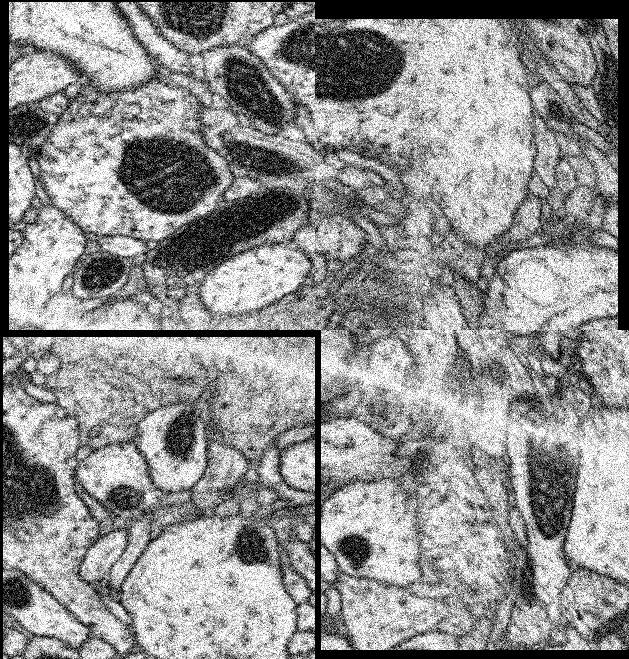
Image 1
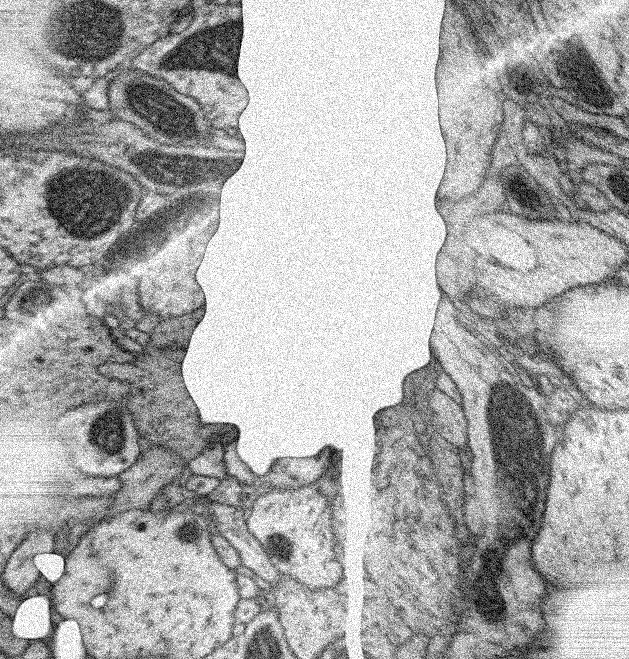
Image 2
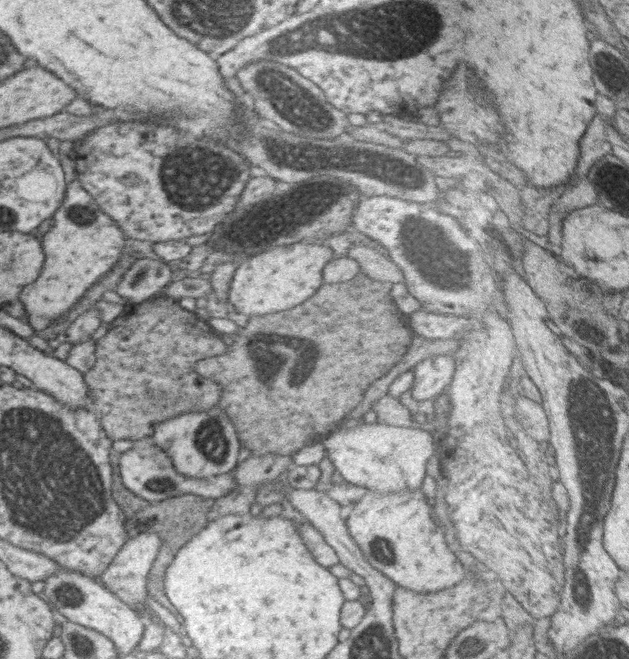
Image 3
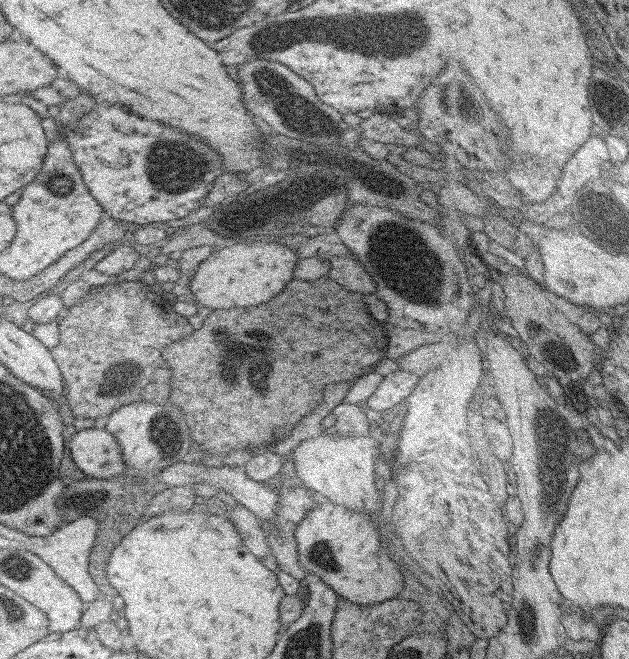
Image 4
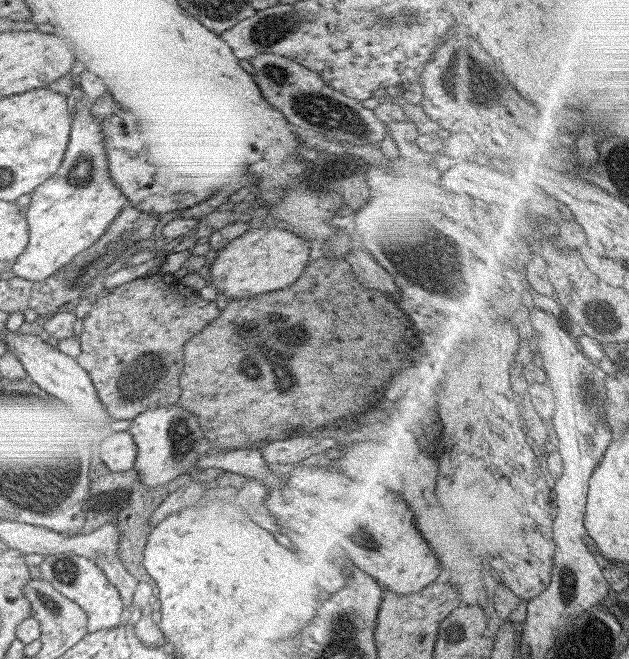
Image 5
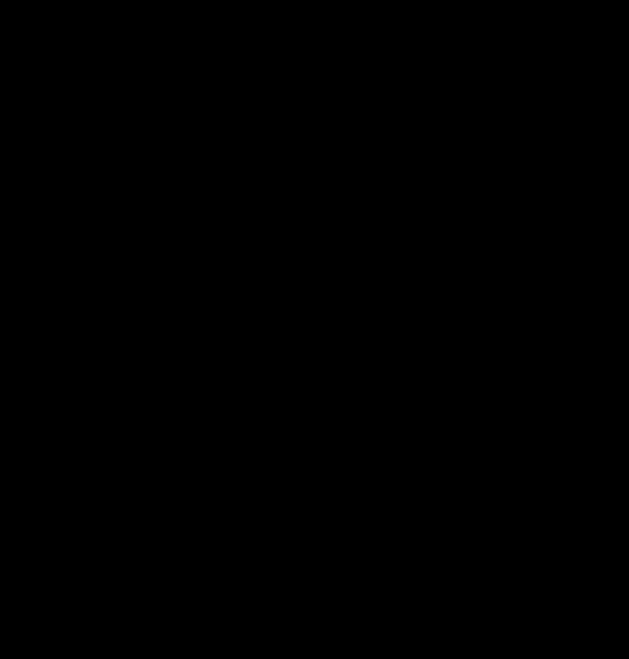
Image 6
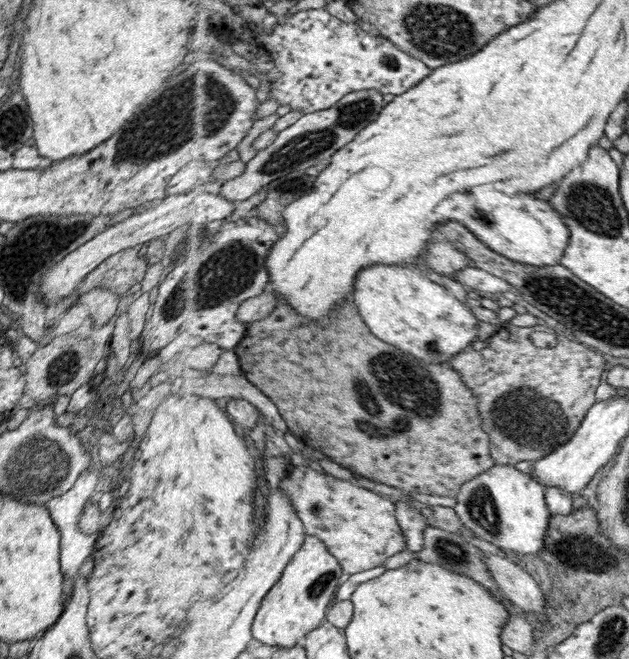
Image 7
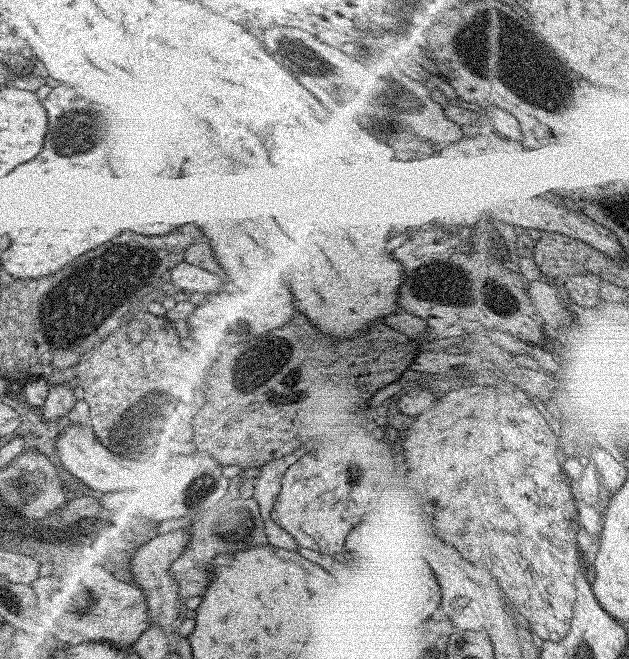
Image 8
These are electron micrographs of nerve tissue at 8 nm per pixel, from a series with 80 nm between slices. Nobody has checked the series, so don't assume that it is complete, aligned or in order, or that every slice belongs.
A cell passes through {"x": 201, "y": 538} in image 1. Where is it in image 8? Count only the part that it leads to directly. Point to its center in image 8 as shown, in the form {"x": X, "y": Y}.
{"x": 277, "y": 631}

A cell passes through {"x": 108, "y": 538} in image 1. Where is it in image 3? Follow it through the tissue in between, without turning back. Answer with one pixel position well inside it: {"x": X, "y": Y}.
{"x": 125, "y": 577}

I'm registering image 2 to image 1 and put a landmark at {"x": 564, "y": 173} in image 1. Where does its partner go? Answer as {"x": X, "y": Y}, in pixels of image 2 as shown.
{"x": 525, "y": 137}

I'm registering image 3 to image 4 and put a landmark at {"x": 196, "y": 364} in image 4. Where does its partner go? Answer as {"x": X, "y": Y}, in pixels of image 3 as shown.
{"x": 233, "y": 377}

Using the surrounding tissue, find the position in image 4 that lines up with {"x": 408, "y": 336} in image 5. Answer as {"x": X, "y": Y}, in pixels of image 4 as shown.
{"x": 380, "y": 349}

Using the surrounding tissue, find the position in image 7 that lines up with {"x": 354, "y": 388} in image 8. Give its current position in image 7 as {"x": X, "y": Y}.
{"x": 299, "y": 408}

